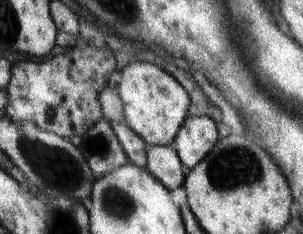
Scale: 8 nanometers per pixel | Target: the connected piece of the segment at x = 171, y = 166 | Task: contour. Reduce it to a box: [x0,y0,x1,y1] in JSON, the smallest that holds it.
[146,145,186,191]

